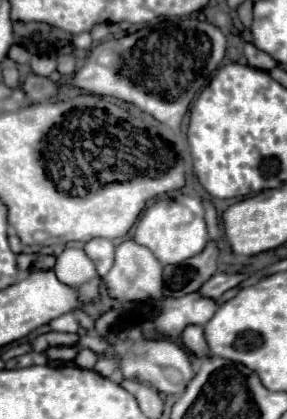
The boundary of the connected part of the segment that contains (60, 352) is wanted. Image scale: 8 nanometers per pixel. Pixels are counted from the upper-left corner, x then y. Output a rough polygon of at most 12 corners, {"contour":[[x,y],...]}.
{"contour":[[56,346],[46,350],[48,360],[72,360],[80,346]]}

